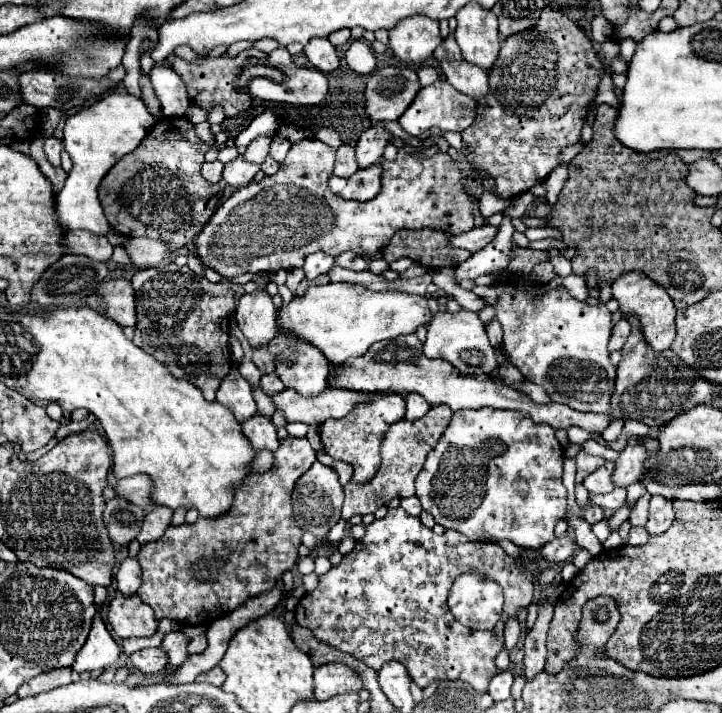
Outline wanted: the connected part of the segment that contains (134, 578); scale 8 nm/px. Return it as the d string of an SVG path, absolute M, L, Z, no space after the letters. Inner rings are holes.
M127 557L117 571L117 589L125 597L129 597L129 595L135 595L139 587L141 587L141 567L135 559Z

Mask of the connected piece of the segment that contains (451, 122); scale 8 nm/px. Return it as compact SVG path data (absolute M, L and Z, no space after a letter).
M439 79L433 85L427 85L427 87L419 89L415 101L399 117L399 125L409 135L421 137L431 127L439 127L441 131L463 131L463 129L467 129L473 123L475 115L477 115L477 103L471 97L467 97L465 93L457 91L455 87L451 87L449 83Z

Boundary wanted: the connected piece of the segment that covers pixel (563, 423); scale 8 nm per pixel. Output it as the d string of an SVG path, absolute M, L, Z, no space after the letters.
M399 335L397 339L389 341L377 341L369 347L369 351L361 357L347 359L341 365L333 365L329 373L329 387L341 387L351 389L359 393L419 393L423 395L431 405L445 403L453 411L461 409L481 409L481 407L493 407L493 409L517 409L527 413L537 423L547 423L553 429L569 429L569 427L581 427L591 433L603 433L611 417L609 415L597 415L597 413L579 413L571 407L559 405L559 403L547 403L537 405L527 395L513 391L509 387L495 385L487 375L463 375L459 373L451 363L445 363L445 359L427 359L421 351L421 341L417 335Z

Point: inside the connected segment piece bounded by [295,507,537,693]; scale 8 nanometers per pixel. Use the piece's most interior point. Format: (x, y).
(386, 600)

